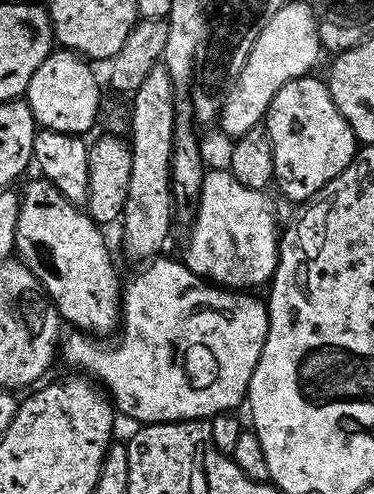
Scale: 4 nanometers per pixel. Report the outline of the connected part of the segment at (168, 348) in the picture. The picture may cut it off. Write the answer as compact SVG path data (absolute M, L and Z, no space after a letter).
M156 257L153 258L151 261L145 262L143 264L144 267L141 269L140 272L137 273L136 276L133 277L132 280L125 282L122 287L122 322L118 328L118 336L120 335L120 340L117 341L116 347L111 347L108 344L108 341L105 341L103 338L100 337L85 337L83 334L80 333L72 333L72 336L65 338L62 343L62 359L65 359L66 362L69 363L69 368L72 369L79 369L81 372L87 373L97 384L102 385L103 390L107 392L110 396L115 410L117 412L120 411L124 415L129 415L132 419L137 419L135 422L140 425L147 425L149 423L177 423L179 419L207 419L210 420L212 416L222 414L224 412L235 412L237 409L236 406L239 403L243 404L245 402L246 396L248 394L248 386L250 385L250 377L254 377L254 369L258 365L258 357L262 357L262 345L266 345L266 333L268 332L268 308L266 306L265 300L263 298L255 299L255 294L252 293L245 293L242 291L233 291L226 287L217 287L203 279L198 278L197 275L193 271L190 270L184 262L182 262L179 258L176 259L164 259L165 257Z

